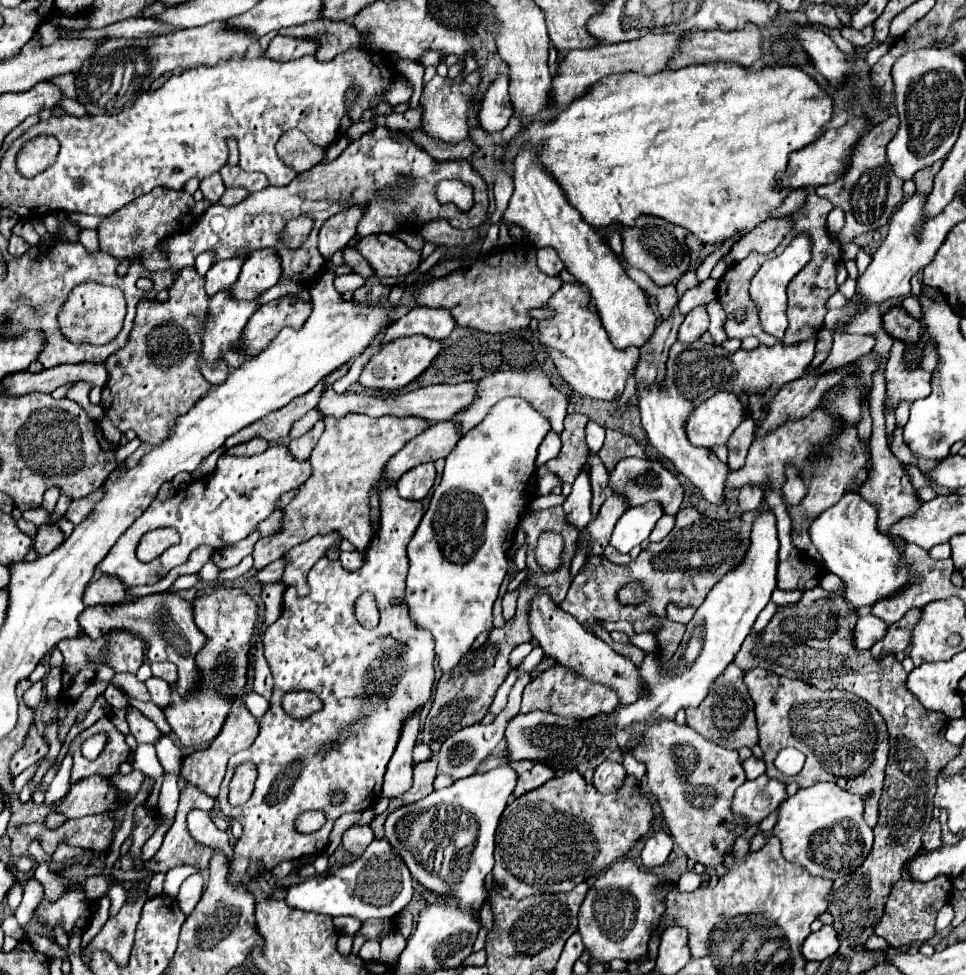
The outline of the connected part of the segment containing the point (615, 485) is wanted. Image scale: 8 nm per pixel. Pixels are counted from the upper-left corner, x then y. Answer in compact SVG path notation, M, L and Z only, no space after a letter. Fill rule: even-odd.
M622 458L614 470L610 470L608 474L608 488L612 490L612 494L620 494L624 496L624 500L628 502L628 506L642 506L650 500L658 502L664 510L664 514L676 516L680 506L682 506L682 496L684 490L678 482L678 478L668 472L660 462L656 460L648 460L648 458Z

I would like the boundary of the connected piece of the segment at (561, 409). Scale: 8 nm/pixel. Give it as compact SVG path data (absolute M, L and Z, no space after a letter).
M542 364L534 366L532 370L500 370L500 372L494 372L486 378L480 380L480 386L478 386L478 400L476 404L472 404L472 408L466 408L464 412L460 412L460 416L454 416L452 420L460 422L462 426L462 434L466 434L470 428L474 428L476 424L480 424L484 420L484 416L490 412L490 408L494 404L498 404L502 398L506 396L520 396L524 400L528 400L552 426L552 430L556 434L562 432L562 422L566 418L566 408L568 408L568 400L566 396L552 384L552 380L548 378L548 374L542 370Z

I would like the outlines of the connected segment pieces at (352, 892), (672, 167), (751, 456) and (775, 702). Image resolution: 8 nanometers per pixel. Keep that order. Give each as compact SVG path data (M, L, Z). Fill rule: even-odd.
M374 840L366 852L352 864L342 866L336 874L324 878L310 878L300 884L292 884L284 890L284 902L292 908L328 916L354 916L358 920L396 916L412 898L412 876L390 848L386 840Z
M716 62L716 64L692 64L692 66L686 66L680 70L664 70L664 72L652 74L652 76L644 76L640 72L624 72L624 74L606 76L600 82L592 84L592 88L580 100L572 102L566 112L560 112L554 122L536 122L532 126L528 126L528 130L520 132L518 138L510 142L510 150L504 154L504 160L508 164L508 172L512 174L512 158L520 146L524 146L524 144L542 146L540 162L560 182L570 204L576 204L576 210L594 228L604 228L610 224L632 226L636 216L652 214L652 216L660 216L672 224L678 224L678 226L690 230L692 234L696 234L704 242L726 242L728 238L736 236L738 232L748 234L758 224L770 220L772 210L776 210L784 202L784 198L790 192L794 192L792 188L788 188L788 186L784 188L782 184L778 184L776 174L786 170L788 158L792 152L816 142L822 136L824 126L832 120L832 110L834 110L834 102L828 96L828 92L814 78L810 78L800 66L794 66L794 64L764 66L760 70L750 70L740 64Z
M820 404L800 420L786 420L776 430L768 432L762 438L754 438L746 462L740 470L730 470L726 476L726 488L742 488L746 484L760 486L766 492L782 492L786 480L786 468L792 464L800 468L802 478L806 480L806 496L800 504L788 508L792 518L792 528L800 532L804 520L820 516L828 506L834 506L850 486L862 484L866 480L866 462L868 448L858 436L858 428L844 424L836 412Z
M764 668L746 670L744 684L754 700L760 748L764 750L768 778L798 782L802 786L812 786L816 782L836 782L842 790L864 798L866 824L874 828L884 782L884 766L888 760L888 732L880 712L866 700L844 690L822 692L802 680L782 678ZM788 746L798 748L806 756L804 768L796 776L786 776L772 764L776 754Z

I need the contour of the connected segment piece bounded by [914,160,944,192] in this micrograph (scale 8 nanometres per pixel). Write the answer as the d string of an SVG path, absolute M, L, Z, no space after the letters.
M938 160L938 162L934 162L932 166L922 168L922 170L920 170L920 172L914 176L916 190L920 190L920 192L928 192L928 190L932 190L934 176L936 176L936 174L938 174L938 170L942 168L942 164L944 164L944 160Z

